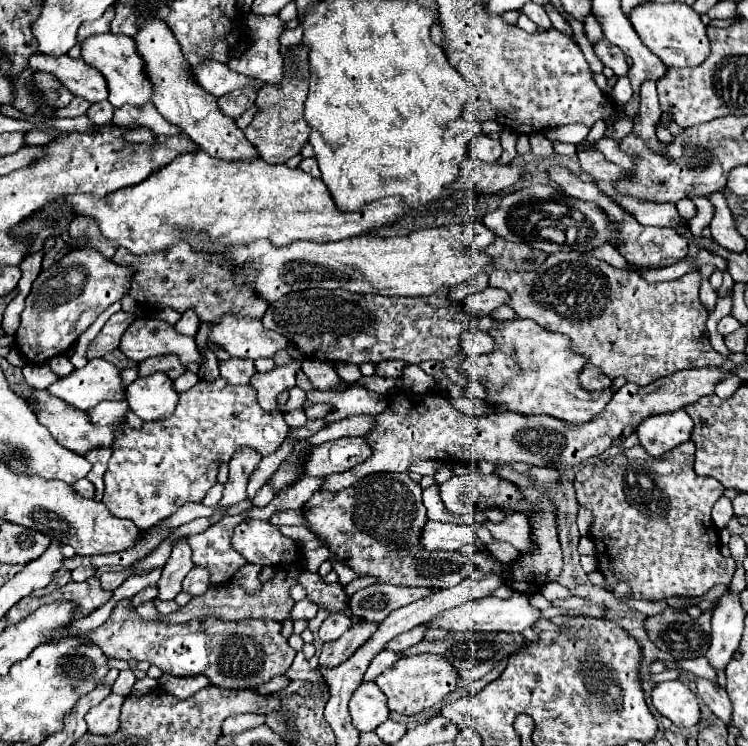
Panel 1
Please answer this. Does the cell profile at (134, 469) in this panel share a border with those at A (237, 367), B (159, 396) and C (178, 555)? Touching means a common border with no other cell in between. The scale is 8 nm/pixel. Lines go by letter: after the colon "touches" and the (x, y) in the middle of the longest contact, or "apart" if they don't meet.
A: touches (232, 383)
B: touches (168, 416)
C: apart

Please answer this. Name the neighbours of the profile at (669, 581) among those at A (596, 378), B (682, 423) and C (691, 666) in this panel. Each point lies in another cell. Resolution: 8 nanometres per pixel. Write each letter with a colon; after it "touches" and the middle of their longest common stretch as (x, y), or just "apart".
A: apart
B: touches (646, 452)
C: apart

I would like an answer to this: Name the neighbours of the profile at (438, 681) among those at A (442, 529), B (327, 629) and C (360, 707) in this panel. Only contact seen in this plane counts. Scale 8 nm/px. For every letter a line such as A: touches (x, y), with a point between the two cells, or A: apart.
A: apart
B: apart
C: touches (383, 694)

